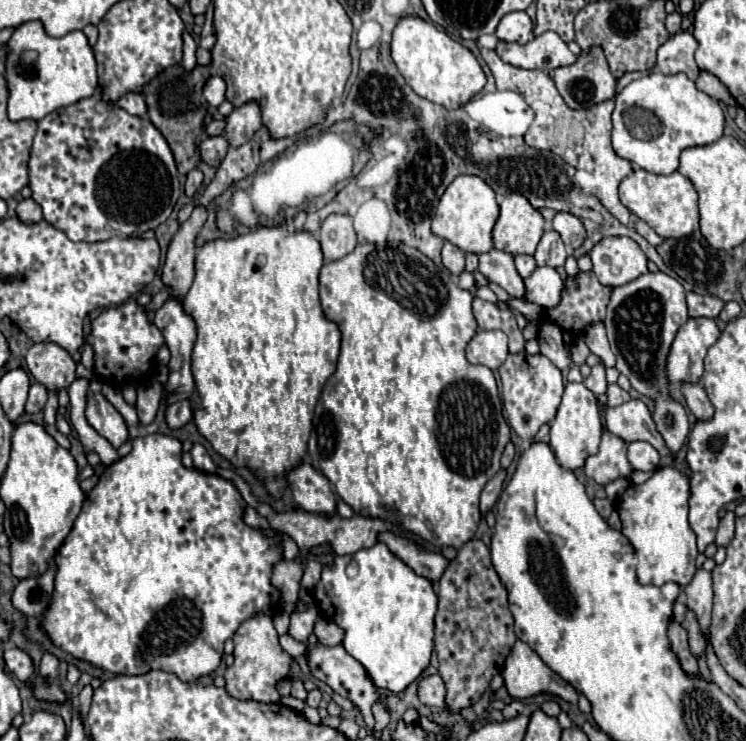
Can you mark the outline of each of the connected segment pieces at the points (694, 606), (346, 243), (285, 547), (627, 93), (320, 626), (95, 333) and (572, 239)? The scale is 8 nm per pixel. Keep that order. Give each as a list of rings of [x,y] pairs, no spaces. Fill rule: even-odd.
[[[698,569],[694,579],[684,585],[684,595],[686,595],[686,605],[688,609],[692,609],[698,617],[698,623],[704,631],[704,635],[708,633],[708,625],[710,625],[710,611],[712,611],[712,577],[708,571]]]
[[[350,215],[326,217],[316,237],[322,245],[322,253],[326,261],[342,259],[356,247],[356,233],[354,233]]]
[[[282,533],[282,551],[284,551],[284,559],[294,559],[298,555],[298,547],[294,539],[286,533]]]
[[[650,71],[616,95],[612,123],[614,151],[632,163],[638,163],[642,169],[660,175],[670,175],[678,169],[678,159],[684,149],[718,141],[724,135],[726,125],[720,105],[698,91],[694,81],[686,75],[662,75],[660,71]]]
[[[320,619],[314,623],[314,635],[322,645],[338,645],[342,641],[342,629],[328,619]]]
[[[128,301],[92,319],[90,343],[94,345],[94,361],[96,361],[94,373],[106,383],[120,383],[124,381],[126,375],[130,375],[136,381],[140,381],[140,377],[146,377],[152,359],[156,357],[164,339],[158,327],[148,323],[148,315],[144,313],[144,307],[136,305],[134,301]]]
[[[564,211],[556,213],[556,217],[552,221],[552,227],[554,227],[554,231],[560,233],[564,245],[570,247],[570,249],[582,247],[582,243],[588,237],[582,221],[576,215],[572,215],[572,213],[564,213]]]

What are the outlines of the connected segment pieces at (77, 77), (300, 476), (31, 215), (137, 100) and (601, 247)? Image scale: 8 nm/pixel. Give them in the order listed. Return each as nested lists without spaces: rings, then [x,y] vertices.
[[[28,21],[22,23],[14,29],[12,37],[6,41],[6,83],[8,83],[8,117],[12,121],[22,121],[22,119],[42,119],[48,113],[72,105],[80,99],[90,97],[96,87],[96,59],[94,59],[94,51],[86,39],[86,35],[82,31],[70,31],[64,37],[54,37],[54,41],[50,37],[44,35],[42,31],[42,23],[38,21]]]
[[[302,463],[294,471],[290,471],[288,483],[294,501],[302,511],[318,515],[336,513],[338,499],[330,481],[322,473],[318,473],[310,463]]]
[[[24,199],[18,203],[16,207],[16,215],[22,223],[38,223],[42,221],[42,209],[38,207],[38,203],[34,203],[34,199]]]
[[[128,93],[128,95],[124,95],[124,97],[118,101],[118,105],[120,105],[122,109],[126,109],[130,115],[136,115],[136,117],[144,117],[144,115],[148,113],[148,107],[146,107],[144,97],[138,95],[138,93]]]
[[[630,237],[602,239],[590,251],[590,259],[596,279],[610,289],[622,287],[646,273],[646,255]]]

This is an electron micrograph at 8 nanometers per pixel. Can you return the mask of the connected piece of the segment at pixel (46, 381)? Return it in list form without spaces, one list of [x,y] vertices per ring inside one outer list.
[[[34,343],[26,353],[26,365],[30,375],[54,393],[68,389],[76,379],[76,363],[54,343]]]

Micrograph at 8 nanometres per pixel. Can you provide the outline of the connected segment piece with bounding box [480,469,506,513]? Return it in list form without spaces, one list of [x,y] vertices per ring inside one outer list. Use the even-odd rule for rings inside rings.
[[[500,469],[500,471],[486,483],[486,487],[484,487],[482,495],[480,495],[480,511],[482,511],[482,513],[486,513],[488,509],[492,509],[494,503],[498,501],[504,479],[506,479],[506,471]]]

